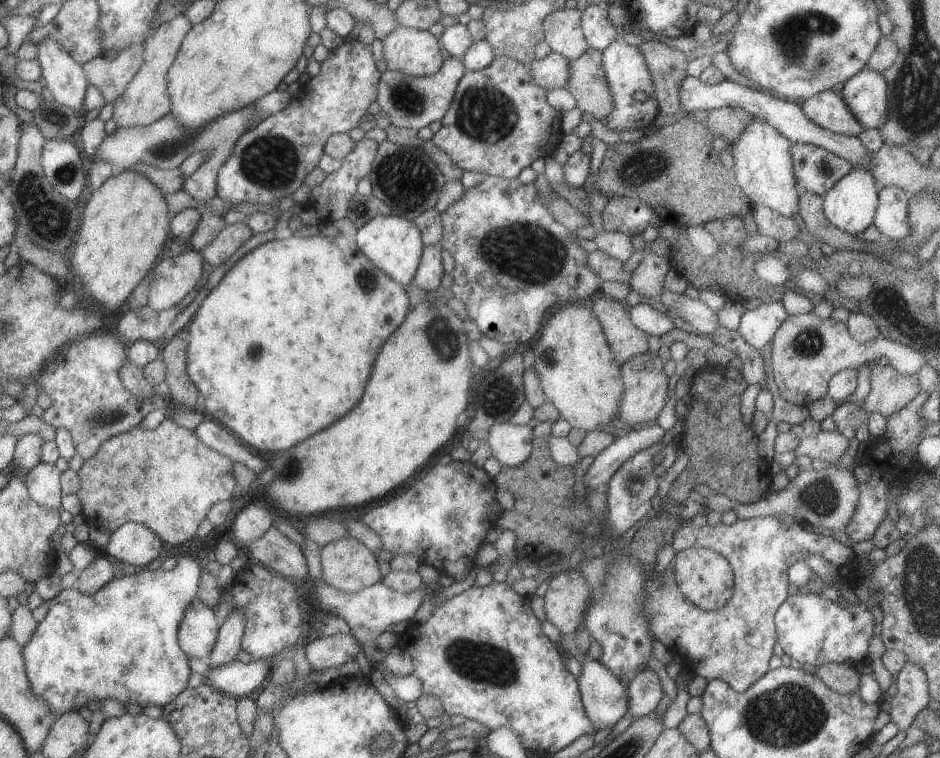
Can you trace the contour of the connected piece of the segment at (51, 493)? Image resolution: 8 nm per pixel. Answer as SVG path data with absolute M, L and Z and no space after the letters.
M39 461L22 475L28 495L45 510L60 509L61 494L59 470L54 464Z

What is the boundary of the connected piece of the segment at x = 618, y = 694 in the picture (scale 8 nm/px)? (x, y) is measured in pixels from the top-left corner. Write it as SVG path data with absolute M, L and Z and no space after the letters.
M586 659L582 664L582 671L577 680L580 690L580 701L582 702L585 714L591 721L593 734L598 730L613 727L613 725L628 712L628 692L624 682L615 678L598 660Z

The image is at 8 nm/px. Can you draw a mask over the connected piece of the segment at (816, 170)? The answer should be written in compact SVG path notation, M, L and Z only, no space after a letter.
M793 143L789 152L798 190L816 194L822 199L837 180L852 169L847 159L809 143Z

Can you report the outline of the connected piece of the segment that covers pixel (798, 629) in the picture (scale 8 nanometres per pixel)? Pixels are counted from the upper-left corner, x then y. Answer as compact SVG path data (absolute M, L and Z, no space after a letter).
M813 593L788 596L774 614L776 642L799 666L811 664L818 667L850 660L859 670L866 670L867 643L873 632L873 617L859 600L858 602L859 604L849 604L848 608L841 608L836 602Z

